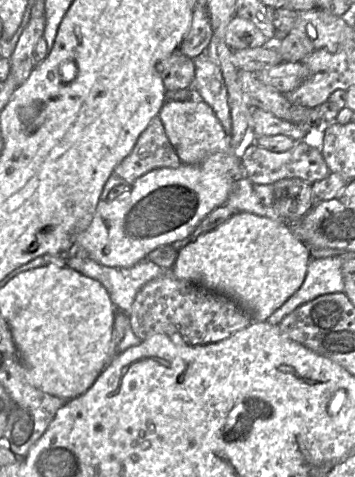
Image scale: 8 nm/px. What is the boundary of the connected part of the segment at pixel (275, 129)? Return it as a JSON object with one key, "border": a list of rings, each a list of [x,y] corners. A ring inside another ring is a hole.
{"border":[[[259,107],[252,109],[252,128],[256,137],[266,135],[285,135],[295,141],[301,141],[311,129],[309,126],[299,126],[276,117],[273,113]]]}

